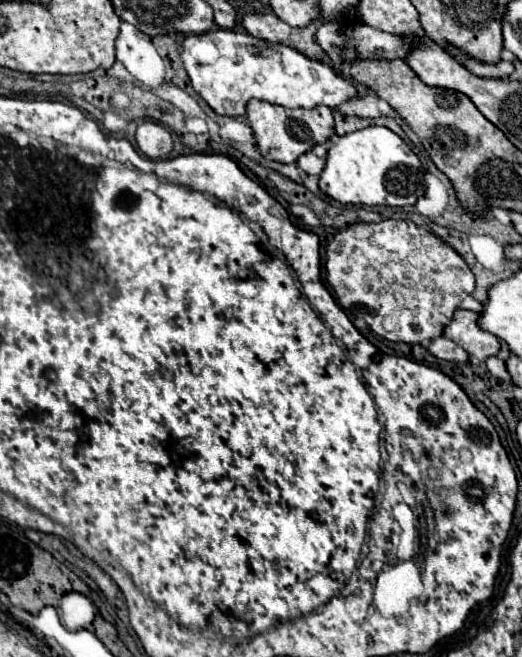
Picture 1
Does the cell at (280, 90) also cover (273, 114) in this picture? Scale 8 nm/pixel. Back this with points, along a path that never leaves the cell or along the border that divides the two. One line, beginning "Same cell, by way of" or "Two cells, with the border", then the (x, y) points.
Two cells, with the border (245, 116), (247, 103), (254, 98), (291, 109), (314, 109), (315, 107), (325, 106), (333, 111)

